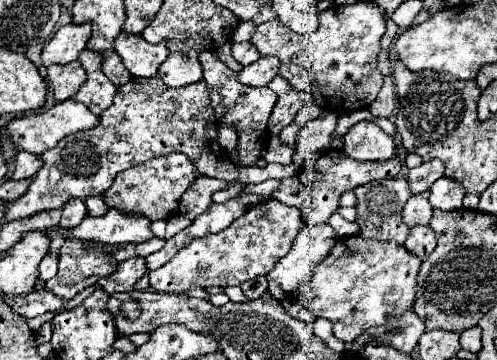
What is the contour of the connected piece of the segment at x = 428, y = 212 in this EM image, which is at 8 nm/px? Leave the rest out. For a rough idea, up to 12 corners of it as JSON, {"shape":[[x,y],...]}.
{"shape":[[428,191],[412,195],[402,209],[408,227],[428,225],[432,207]]}

